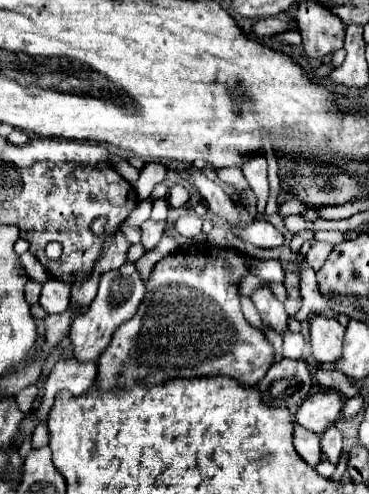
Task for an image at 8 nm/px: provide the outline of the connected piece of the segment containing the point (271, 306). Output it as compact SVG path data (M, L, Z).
M258 289L252 295L252 301L254 301L266 329L276 331L278 335L282 335L288 329L288 313L286 313L284 305L278 299L274 299L274 295L268 289Z

